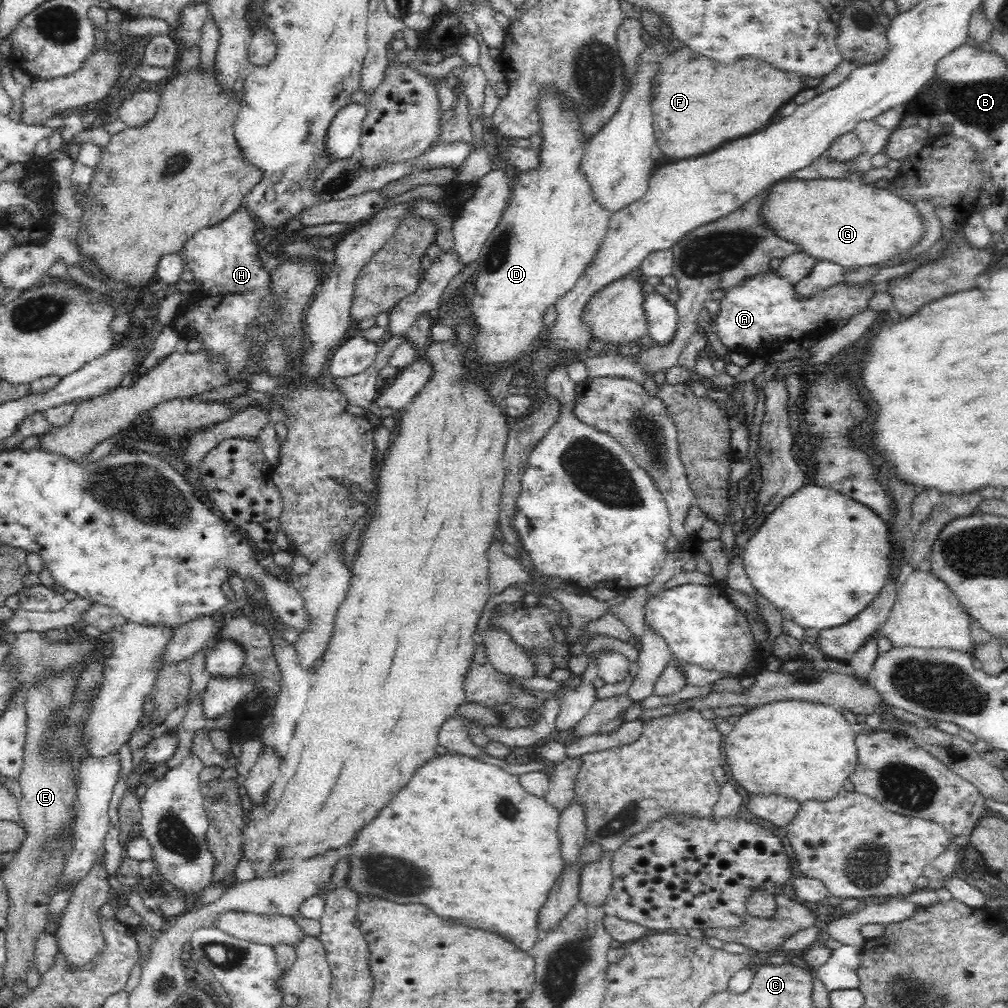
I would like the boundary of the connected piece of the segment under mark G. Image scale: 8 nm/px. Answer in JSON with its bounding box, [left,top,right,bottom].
[761,179,924,266]

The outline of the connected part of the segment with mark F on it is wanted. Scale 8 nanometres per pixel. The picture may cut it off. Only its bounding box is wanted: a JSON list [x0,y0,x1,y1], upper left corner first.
[654,44,805,160]

